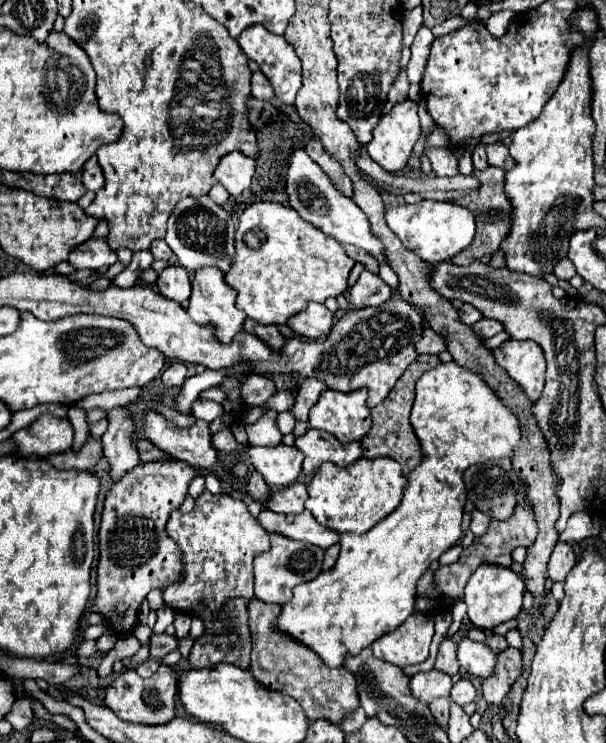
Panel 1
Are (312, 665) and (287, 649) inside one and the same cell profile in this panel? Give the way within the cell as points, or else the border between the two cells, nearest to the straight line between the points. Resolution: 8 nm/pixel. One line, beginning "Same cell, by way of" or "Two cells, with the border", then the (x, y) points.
Same cell, by way of (302, 654)

